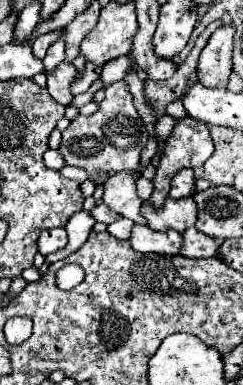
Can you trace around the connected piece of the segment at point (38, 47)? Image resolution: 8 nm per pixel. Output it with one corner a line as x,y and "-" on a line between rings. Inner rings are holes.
48,32
44,36
38,36
34,42
32,42
32,50
38,58
44,58
46,56
46,50
50,48
50,44
54,44
56,40
60,38
60,32

